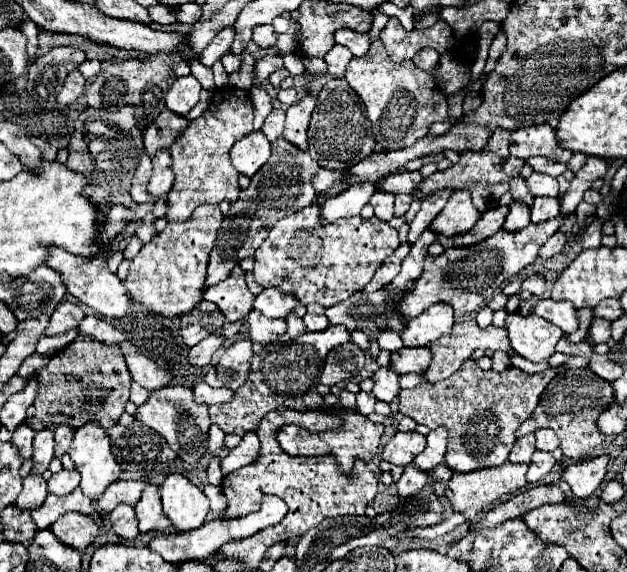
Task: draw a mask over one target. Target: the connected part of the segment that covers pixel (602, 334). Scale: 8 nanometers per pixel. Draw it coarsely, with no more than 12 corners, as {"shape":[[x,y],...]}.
{"shape":[[595,318],[589,336],[593,344],[611,338],[611,322]]}

